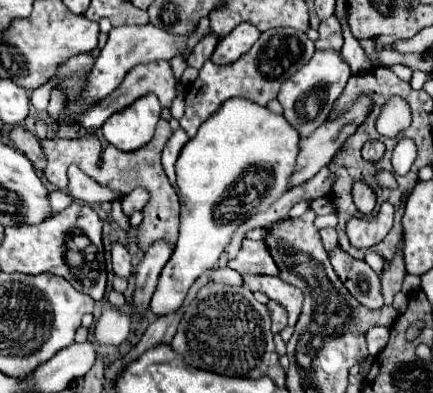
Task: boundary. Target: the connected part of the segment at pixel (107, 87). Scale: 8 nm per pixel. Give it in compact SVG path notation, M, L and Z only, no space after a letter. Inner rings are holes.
M119 26L113 28L109 32L107 44L105 48L99 52L97 62L93 66L93 72L89 76L89 84L87 90L81 94L83 98L79 100L79 104L83 106L91 106L95 102L99 102L101 98L109 96L123 80L123 76L135 66L135 64L143 64L143 62L153 62L153 60L171 60L175 58L175 54L183 54L183 50L187 48L189 42L189 34L167 34L165 30L159 30L157 26Z

